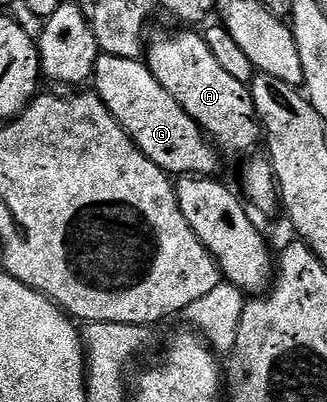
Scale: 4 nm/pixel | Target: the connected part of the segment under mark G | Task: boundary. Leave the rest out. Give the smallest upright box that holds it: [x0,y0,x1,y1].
[93,53,216,175]

